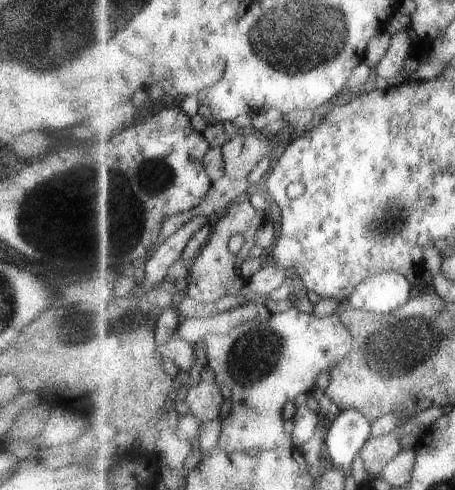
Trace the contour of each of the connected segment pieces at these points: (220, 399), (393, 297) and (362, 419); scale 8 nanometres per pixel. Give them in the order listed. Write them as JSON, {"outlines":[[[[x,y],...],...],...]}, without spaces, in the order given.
{"outlines":[[[[200,380],[189,389],[186,402],[200,420],[220,419],[222,408],[224,408],[224,394],[221,385],[216,382]]],[[[378,272],[364,280],[349,298],[350,306],[376,314],[394,314],[412,300],[413,286],[404,274]]],[[[358,408],[341,410],[341,413],[329,423],[324,436],[324,450],[338,466],[350,474],[356,456],[372,438],[373,422],[364,416]]]]}

